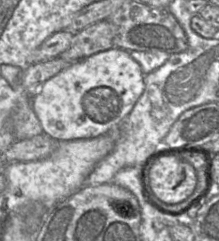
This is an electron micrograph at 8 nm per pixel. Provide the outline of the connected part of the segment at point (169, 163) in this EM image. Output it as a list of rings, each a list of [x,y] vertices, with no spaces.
[[[182,156],[162,157],[149,171],[150,194],[159,203],[178,204],[194,193],[197,180],[196,167]]]

